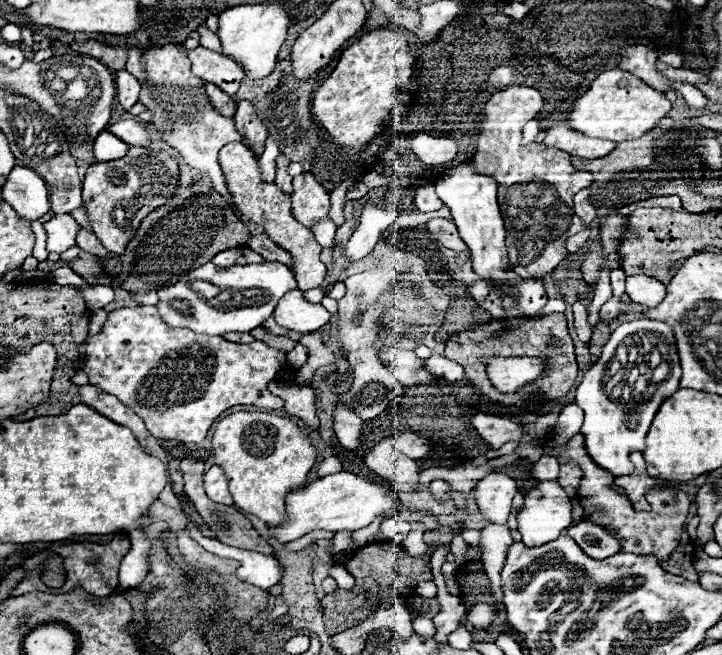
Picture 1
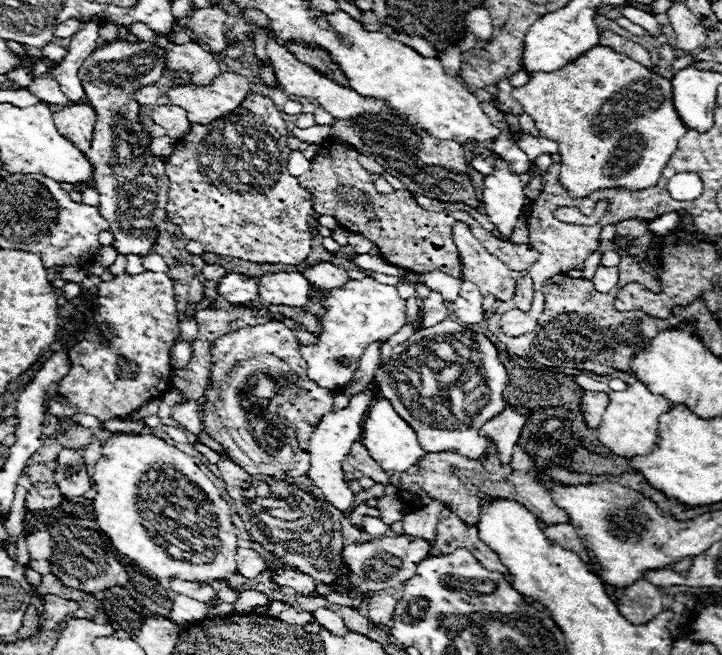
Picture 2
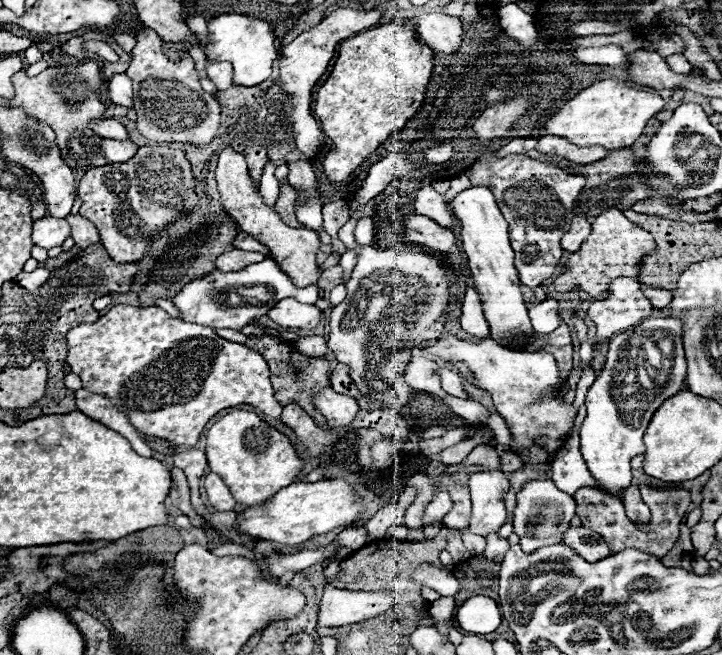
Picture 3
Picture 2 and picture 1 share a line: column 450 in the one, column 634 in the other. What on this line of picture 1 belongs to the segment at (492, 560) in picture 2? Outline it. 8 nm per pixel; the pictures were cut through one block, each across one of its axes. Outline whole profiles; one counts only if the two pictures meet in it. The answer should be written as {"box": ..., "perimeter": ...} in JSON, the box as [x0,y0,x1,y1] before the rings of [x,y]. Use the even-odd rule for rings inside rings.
{"box":[542,434,690,560],"perimeter":[[[576,434],[566,446],[553,443],[553,439],[550,439],[543,444],[542,448],[544,454],[556,456],[560,462],[572,460],[572,462],[580,464],[584,476],[580,482],[578,498],[584,506],[584,520],[596,522],[598,526],[608,526],[608,530],[612,530],[612,534],[616,534],[616,538],[620,538],[620,542],[624,542],[624,546],[622,546],[624,552],[654,554],[658,560],[664,560],[678,546],[682,526],[684,526],[684,520],[686,520],[688,508],[690,508],[690,498],[686,492],[651,488],[647,490],[645,498],[652,506],[652,510],[650,512],[636,512],[630,508],[628,500],[612,488],[614,476],[610,472],[604,472],[602,468],[598,468],[592,462],[592,458],[586,454],[582,434]]]}

